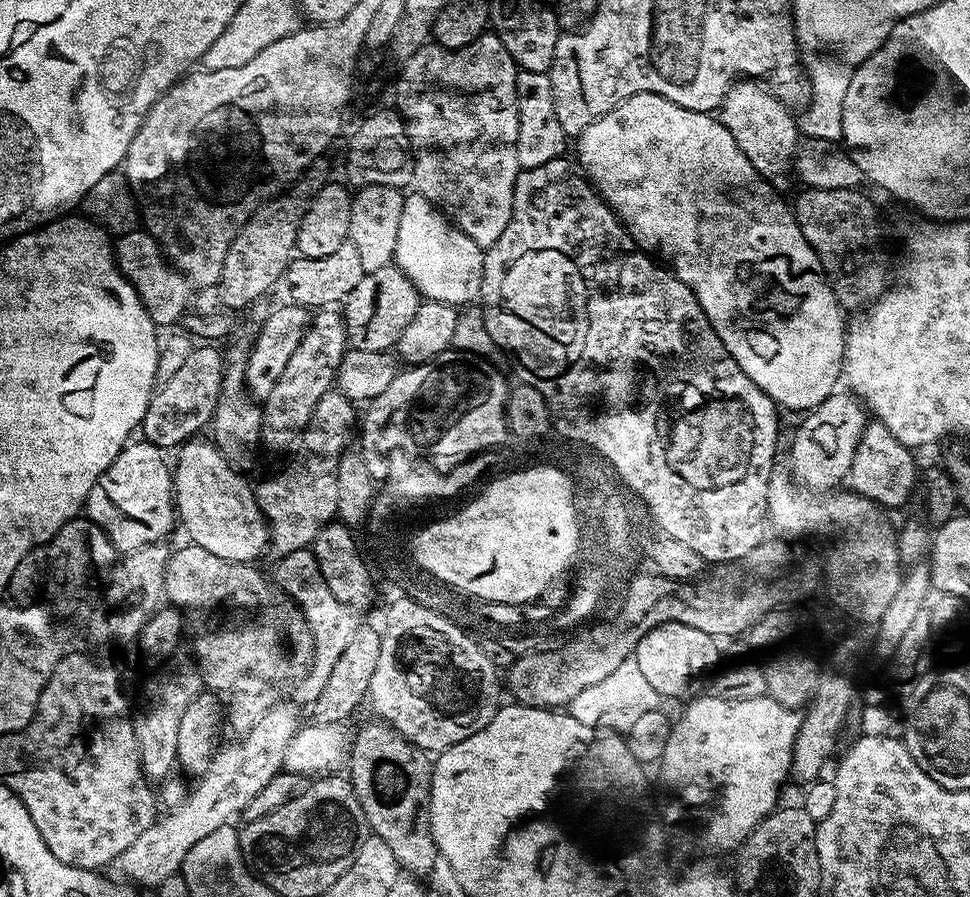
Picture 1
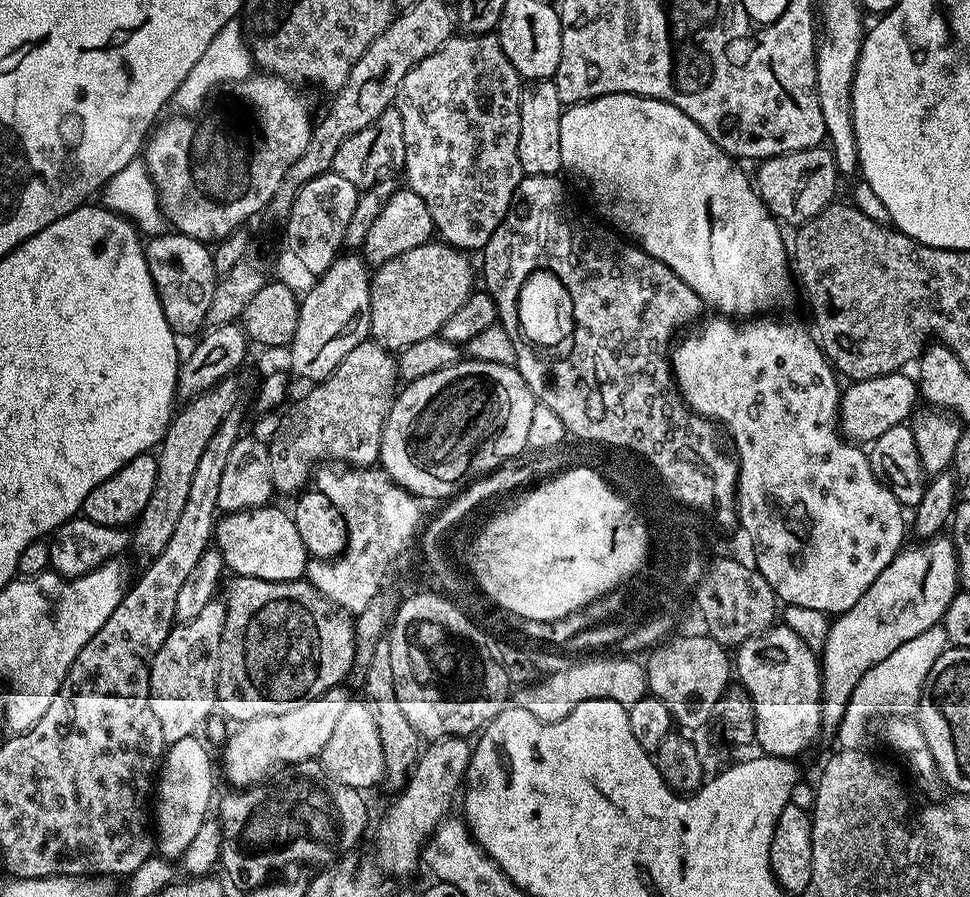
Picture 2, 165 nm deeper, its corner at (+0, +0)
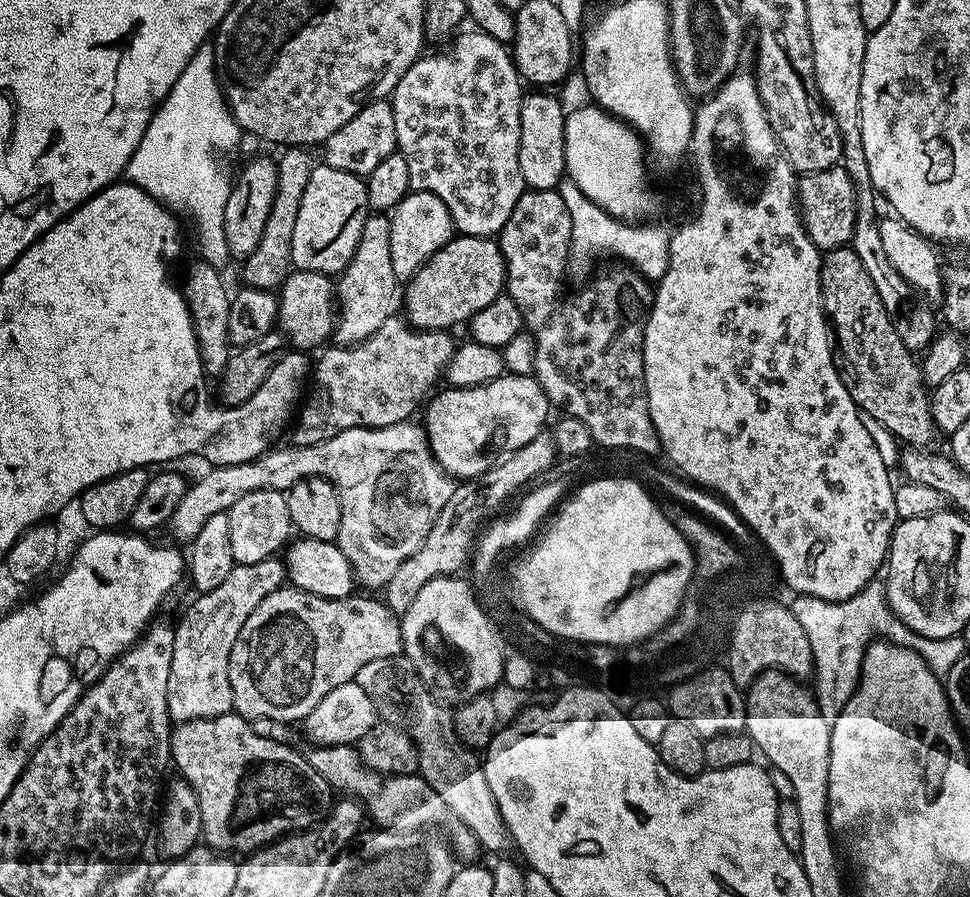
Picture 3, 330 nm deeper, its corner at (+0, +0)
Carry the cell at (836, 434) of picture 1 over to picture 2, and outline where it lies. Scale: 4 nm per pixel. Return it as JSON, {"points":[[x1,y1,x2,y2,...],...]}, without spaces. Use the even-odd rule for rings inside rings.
{"points":[[901,370,878,378,857,380,843,389,840,398,840,430,849,440,864,446,871,445,872,441,882,438,890,426,898,426,911,417,918,407,918,384,906,373]]}

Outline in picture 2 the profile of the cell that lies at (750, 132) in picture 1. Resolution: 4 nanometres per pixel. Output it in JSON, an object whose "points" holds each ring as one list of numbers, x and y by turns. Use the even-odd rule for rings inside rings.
{"points":[[827,146,771,156,769,160,759,161,757,168,760,169,756,176,754,172,754,187,760,193,762,202,777,221,791,226,805,224,822,214,837,199,836,183,842,180,836,171,832,150]]}

